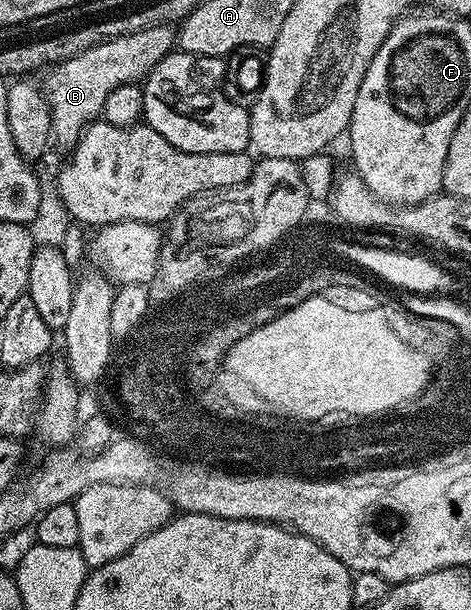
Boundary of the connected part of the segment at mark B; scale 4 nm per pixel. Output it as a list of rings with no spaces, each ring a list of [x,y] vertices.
[[[172,26],[144,27],[130,35],[120,35],[103,41],[67,61],[57,64],[43,79],[43,90],[53,122],[52,138],[64,149],[71,149],[85,132],[85,128],[101,115],[107,101],[107,93],[119,89],[119,85],[140,84],[153,66],[174,50],[175,31]]]

